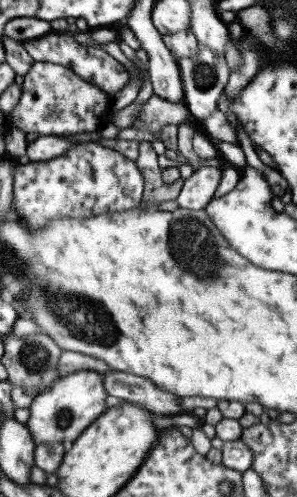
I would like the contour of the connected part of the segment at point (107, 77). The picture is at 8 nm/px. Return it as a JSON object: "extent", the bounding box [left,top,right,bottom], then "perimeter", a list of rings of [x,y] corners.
{"extent":[21,31,129,96],"perimeter":[[[67,31],[59,33],[50,32],[48,35],[23,41],[21,44],[27,55],[35,62],[50,62],[65,66],[79,75],[83,81],[99,87],[99,89],[105,91],[109,96],[119,91],[127,83],[127,79],[129,79],[123,65],[111,58],[107,52],[103,52],[101,48],[92,48],[77,44]]]}

